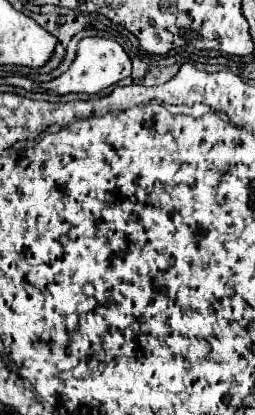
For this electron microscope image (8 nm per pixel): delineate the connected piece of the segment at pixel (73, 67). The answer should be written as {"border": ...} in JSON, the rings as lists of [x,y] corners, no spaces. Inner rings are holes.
{"border":[[[87,37],[87,39],[79,41],[77,55],[75,55],[73,63],[69,65],[69,69],[63,75],[55,77],[53,81],[41,83],[39,89],[49,91],[49,93],[57,93],[57,95],[81,93],[81,91],[83,93],[99,93],[129,75],[131,75],[131,61],[117,41],[103,39],[103,37]]]}

